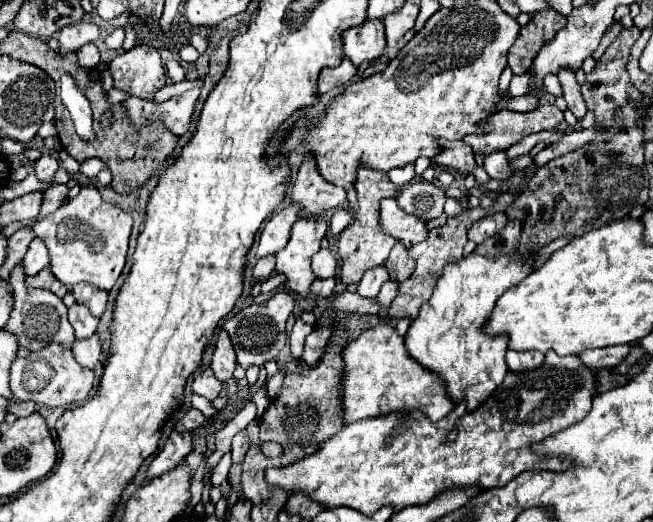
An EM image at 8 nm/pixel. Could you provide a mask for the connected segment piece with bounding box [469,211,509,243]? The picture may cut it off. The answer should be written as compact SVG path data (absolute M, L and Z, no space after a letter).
M501 211L499 213L489 213L483 219L479 219L479 221L473 223L473 227L469 229L469 239L473 243L483 243L485 239L497 235L505 227L507 221L509 221L507 215L501 213Z

